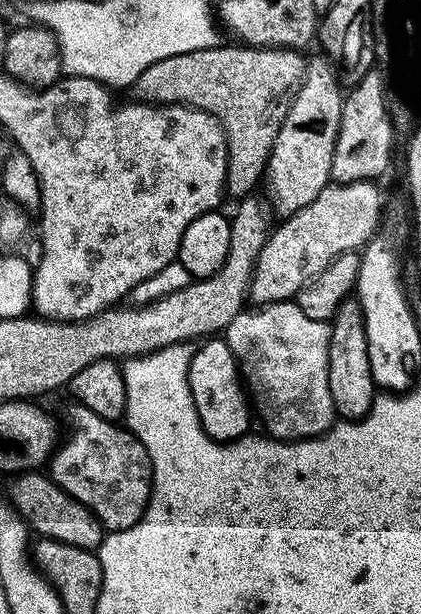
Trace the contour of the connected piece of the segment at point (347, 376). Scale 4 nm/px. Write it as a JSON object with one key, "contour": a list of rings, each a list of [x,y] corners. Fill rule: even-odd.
{"contour":[[[357,299],[340,303],[330,325],[328,343],[328,387],[332,391],[335,414],[348,421],[368,415],[376,396],[372,363],[368,363],[368,335],[364,331],[364,311]]]}

